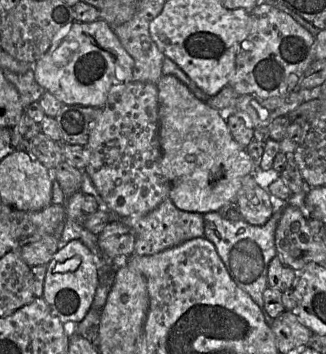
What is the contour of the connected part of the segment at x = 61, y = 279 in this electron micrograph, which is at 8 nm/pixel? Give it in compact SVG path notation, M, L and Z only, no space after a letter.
M72 240L60 246L46 265L43 299L53 315L59 318L65 328L81 322L93 306L94 296L100 283L100 265L93 253L80 240Z

